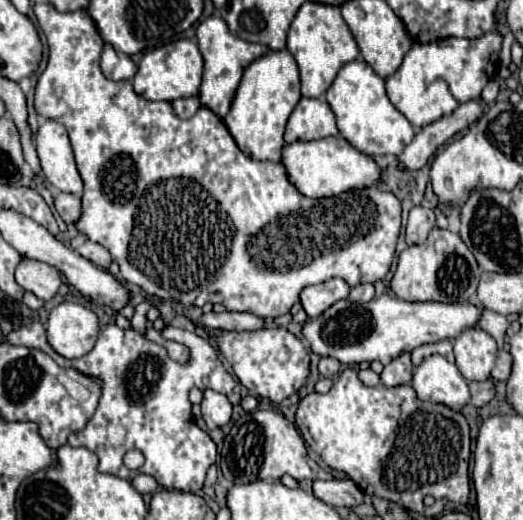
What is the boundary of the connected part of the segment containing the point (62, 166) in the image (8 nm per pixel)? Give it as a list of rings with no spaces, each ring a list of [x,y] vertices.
[[[44,121],[36,133],[36,151],[44,179],[58,191],[80,195],[82,179],[78,175],[74,153],[66,127],[58,121]]]

